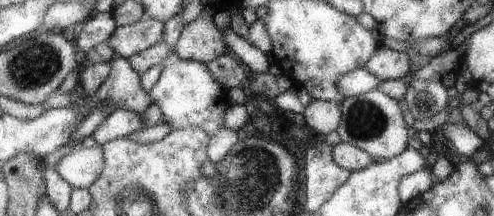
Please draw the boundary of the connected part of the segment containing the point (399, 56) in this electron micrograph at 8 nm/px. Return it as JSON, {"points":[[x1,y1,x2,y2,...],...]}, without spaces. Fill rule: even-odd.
{"points":[[379,46,367,59,363,68,381,80,395,80,409,73,409,51,395,51,385,46]]}

